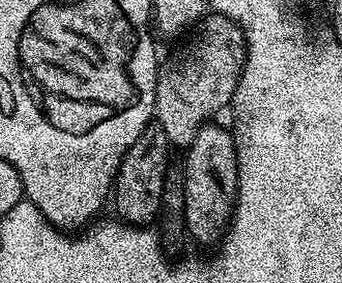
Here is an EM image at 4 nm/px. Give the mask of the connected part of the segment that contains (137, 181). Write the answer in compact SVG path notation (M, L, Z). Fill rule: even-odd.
M149 126L142 134L138 134L138 142L134 142L130 150L126 150L118 166L114 185L114 204L116 200L117 212L115 215L123 223L148 226L159 217L160 199L170 167L168 151L170 151L170 145L166 134L156 126Z

